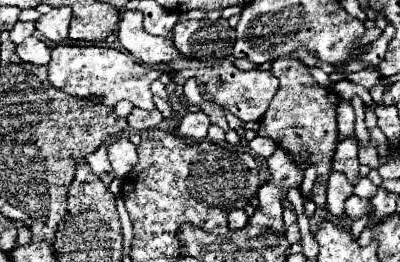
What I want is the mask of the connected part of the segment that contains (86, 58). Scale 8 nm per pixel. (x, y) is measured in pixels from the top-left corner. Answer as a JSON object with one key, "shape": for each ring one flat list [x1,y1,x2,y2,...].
{"shape":[[58,45,54,47,52,59,48,63,48,79,56,89,64,91,66,95,106,107,114,107,118,101,128,99,138,109,154,111,156,105,152,101,150,83,156,81,160,75,160,69,134,61,128,53,96,45]]}

